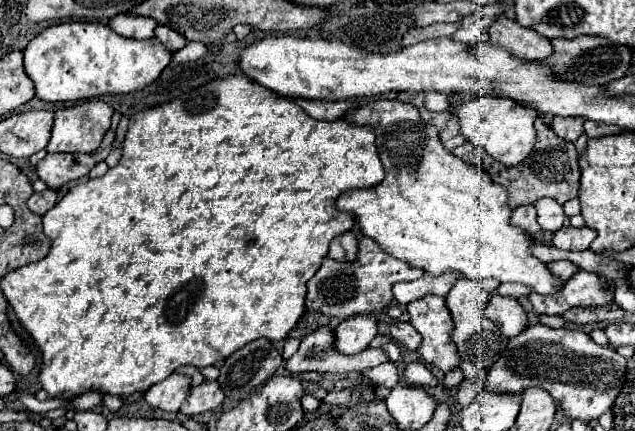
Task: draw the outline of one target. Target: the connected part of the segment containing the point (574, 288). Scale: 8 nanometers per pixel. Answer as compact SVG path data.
M579 270L577 274L571 276L571 280L567 280L563 290L555 294L549 294L549 296L529 294L535 314L563 314L573 306L587 308L587 306L611 304L613 292L603 288L603 282L595 276L597 274Z

